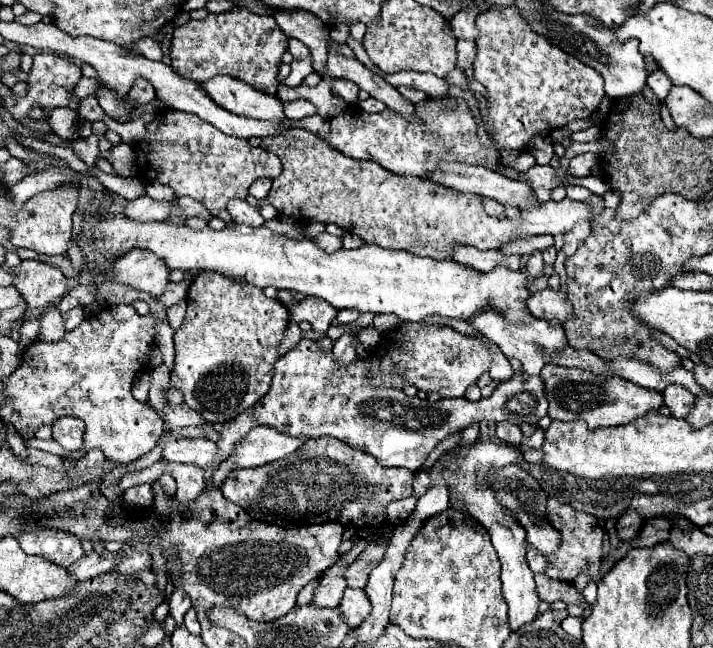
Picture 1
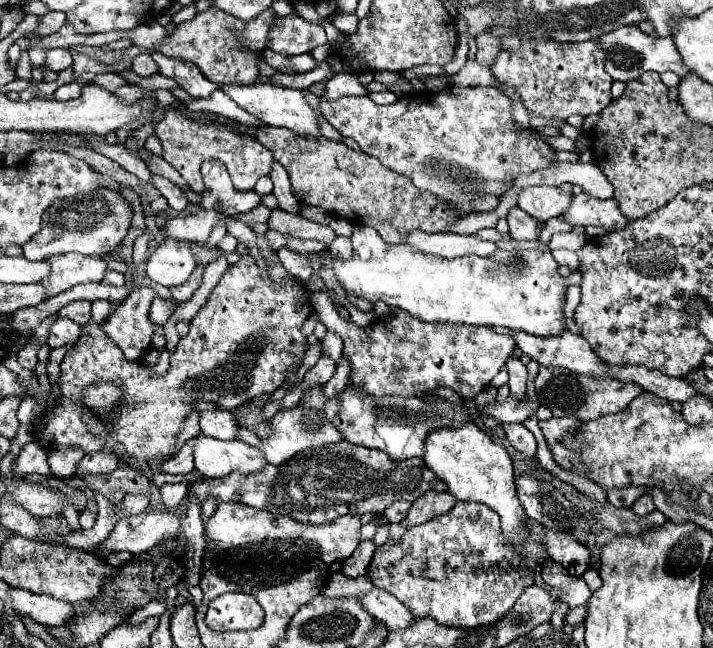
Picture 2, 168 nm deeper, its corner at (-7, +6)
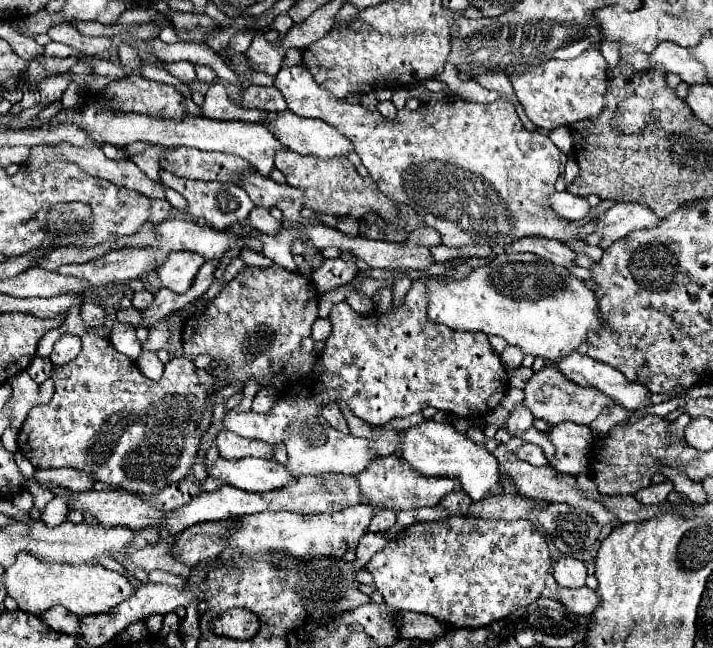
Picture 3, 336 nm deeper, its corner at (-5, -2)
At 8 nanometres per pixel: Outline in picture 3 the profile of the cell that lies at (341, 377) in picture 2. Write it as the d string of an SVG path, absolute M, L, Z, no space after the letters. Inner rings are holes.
M329 402L329 404L323 408L323 416L325 416L325 420L327 420L333 428L337 428L339 432L349 432L347 420L343 418L343 414L341 414L341 410L339 410L339 406L337 406L335 402Z

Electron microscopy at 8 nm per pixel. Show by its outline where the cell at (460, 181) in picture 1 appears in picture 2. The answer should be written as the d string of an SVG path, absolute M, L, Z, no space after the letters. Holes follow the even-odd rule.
M531 186L531 188L525 188L519 192L517 204L529 216L547 222L555 216L561 216L569 208L571 196L573 194L565 194L561 188Z

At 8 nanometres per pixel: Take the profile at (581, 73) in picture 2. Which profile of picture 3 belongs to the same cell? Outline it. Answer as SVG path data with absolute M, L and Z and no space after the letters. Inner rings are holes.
M585 50L575 60L547 60L521 76L511 76L513 90L525 108L529 120L539 128L569 126L573 122L595 118L603 110L607 82L607 62L599 50Z

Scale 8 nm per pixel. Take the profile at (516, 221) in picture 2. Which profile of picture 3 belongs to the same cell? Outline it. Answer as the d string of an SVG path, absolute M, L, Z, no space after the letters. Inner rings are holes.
M539 236L515 240L513 244L505 246L505 252L533 252L533 254L539 254L539 256L543 256L551 262L557 262L565 268L573 268L575 258L577 258L577 254L569 246L549 240L549 238L539 238Z

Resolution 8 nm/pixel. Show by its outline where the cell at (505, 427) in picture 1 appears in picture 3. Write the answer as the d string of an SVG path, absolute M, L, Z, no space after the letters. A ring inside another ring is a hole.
M523 444L517 454L515 454L519 460L525 460L533 466L545 466L547 464L547 458L543 454L543 450L537 446L537 444Z

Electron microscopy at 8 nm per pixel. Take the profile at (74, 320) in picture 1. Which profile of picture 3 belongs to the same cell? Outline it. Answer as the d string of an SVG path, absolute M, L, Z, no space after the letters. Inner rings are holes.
M85 302L81 306L81 318L91 328L103 326L105 324L105 308L99 306L99 304L95 304L95 302Z

